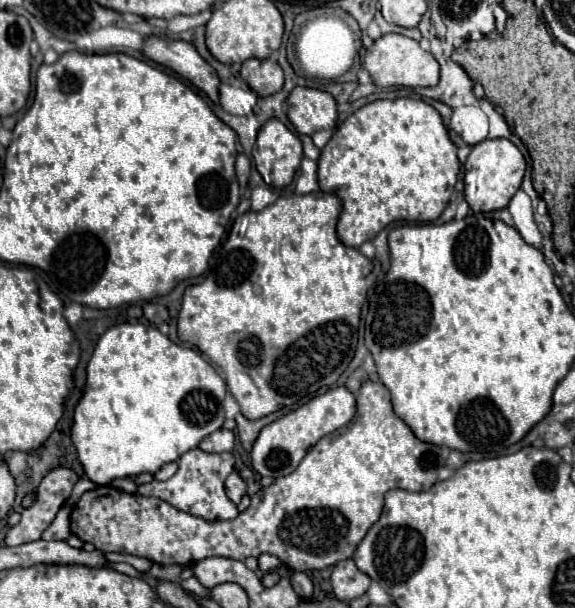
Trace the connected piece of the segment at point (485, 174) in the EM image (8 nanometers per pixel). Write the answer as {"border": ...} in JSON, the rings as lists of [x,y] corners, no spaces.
{"border":[[[484,139],[476,143],[464,163],[464,197],[474,213],[504,209],[520,189],[526,161],[520,149],[508,139]]]}

